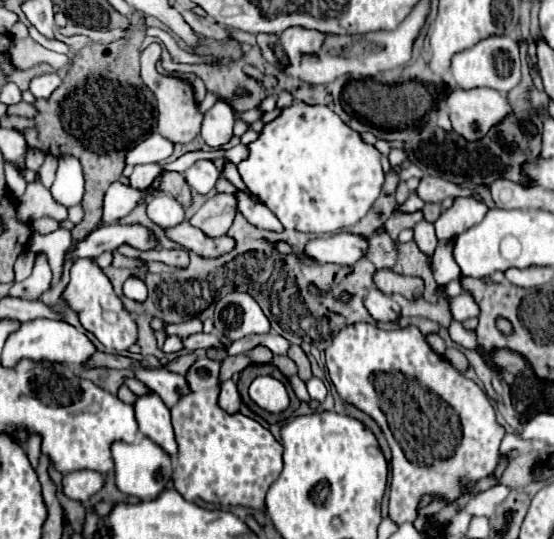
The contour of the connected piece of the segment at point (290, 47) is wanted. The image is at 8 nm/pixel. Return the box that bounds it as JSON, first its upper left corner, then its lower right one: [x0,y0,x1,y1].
[279,26,327,62]

